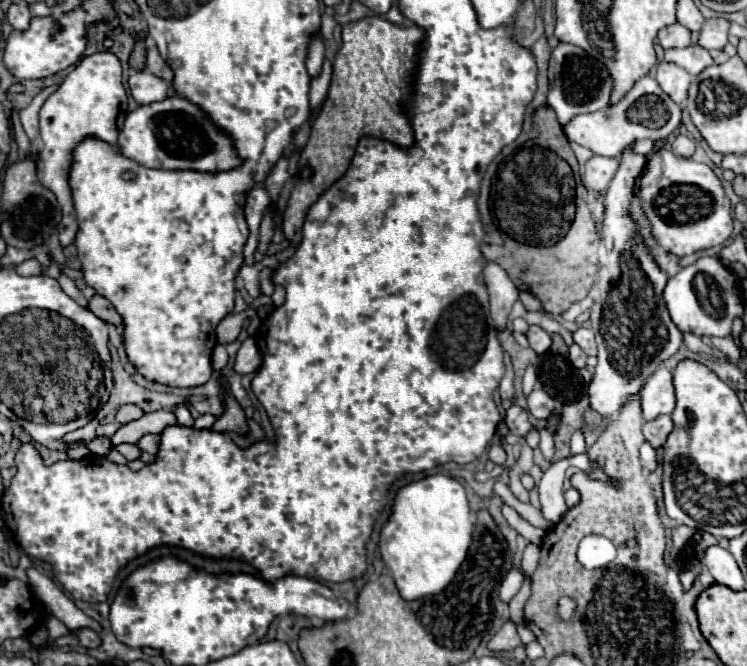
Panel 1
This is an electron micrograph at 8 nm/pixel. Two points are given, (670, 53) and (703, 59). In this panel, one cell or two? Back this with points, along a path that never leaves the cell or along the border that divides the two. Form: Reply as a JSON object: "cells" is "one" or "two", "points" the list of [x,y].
{"cells":"one","points":[[687,59]]}

